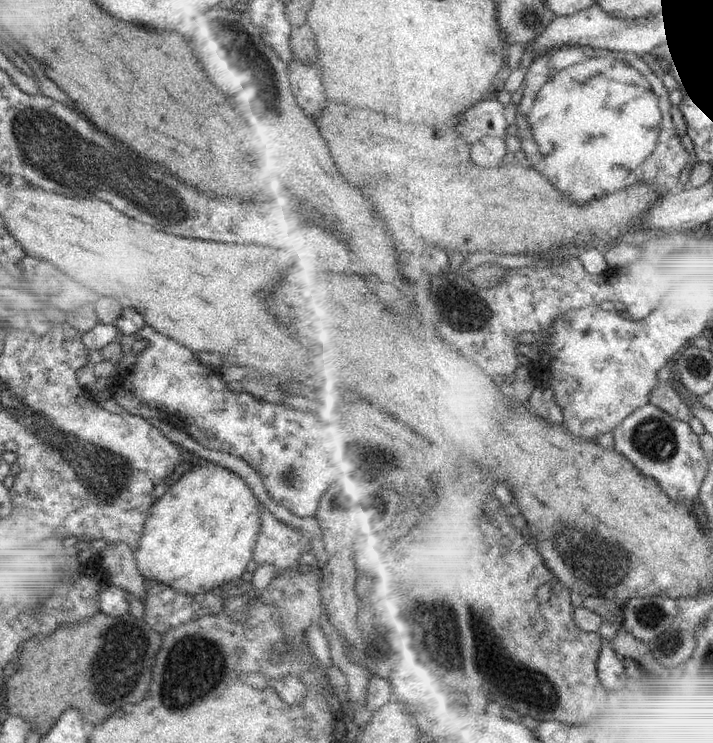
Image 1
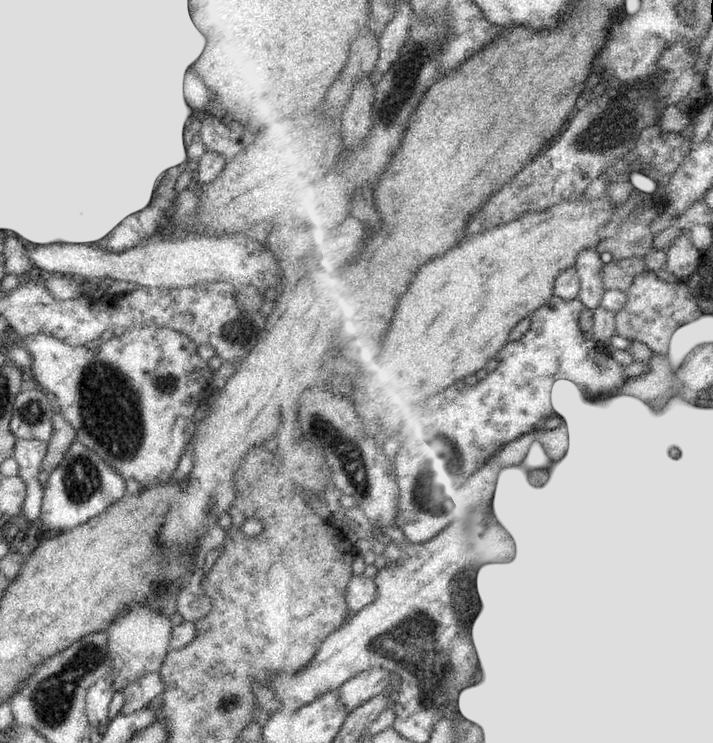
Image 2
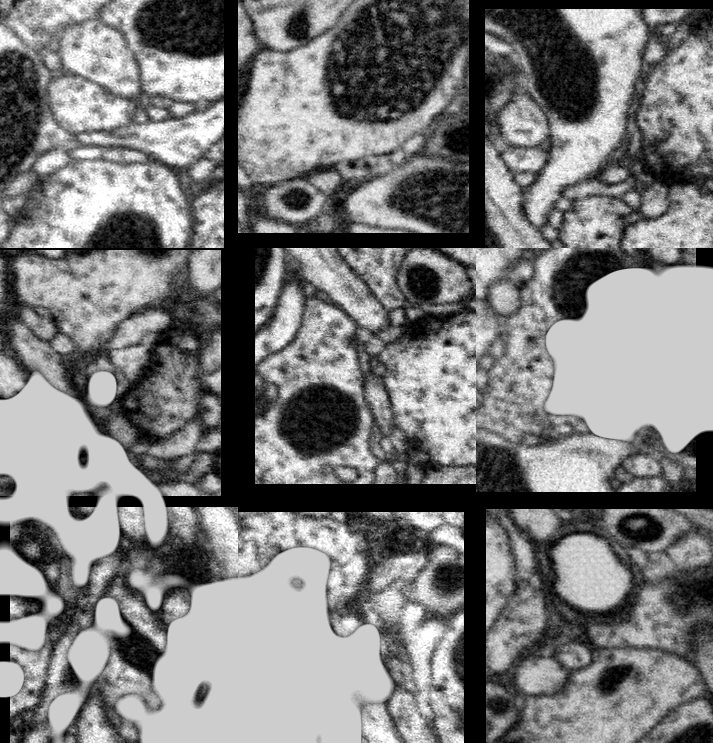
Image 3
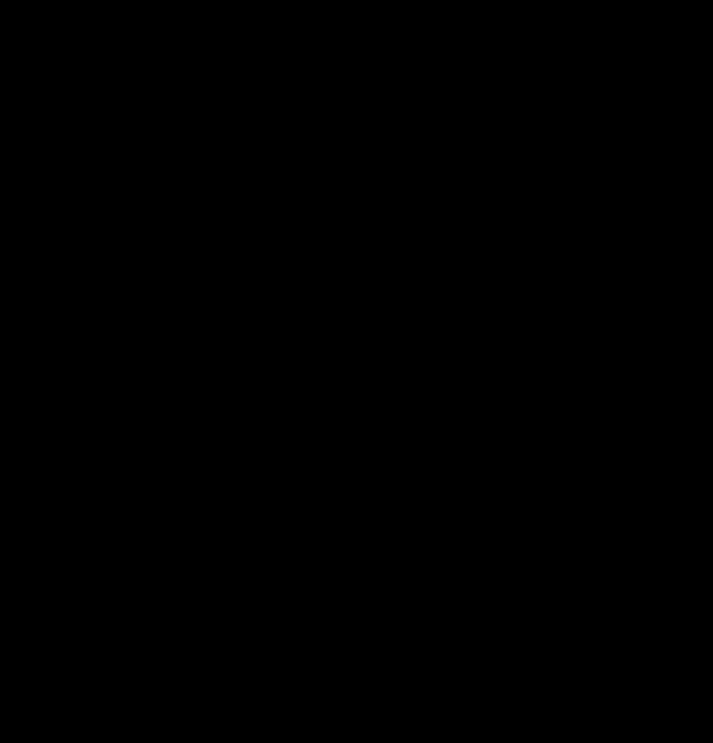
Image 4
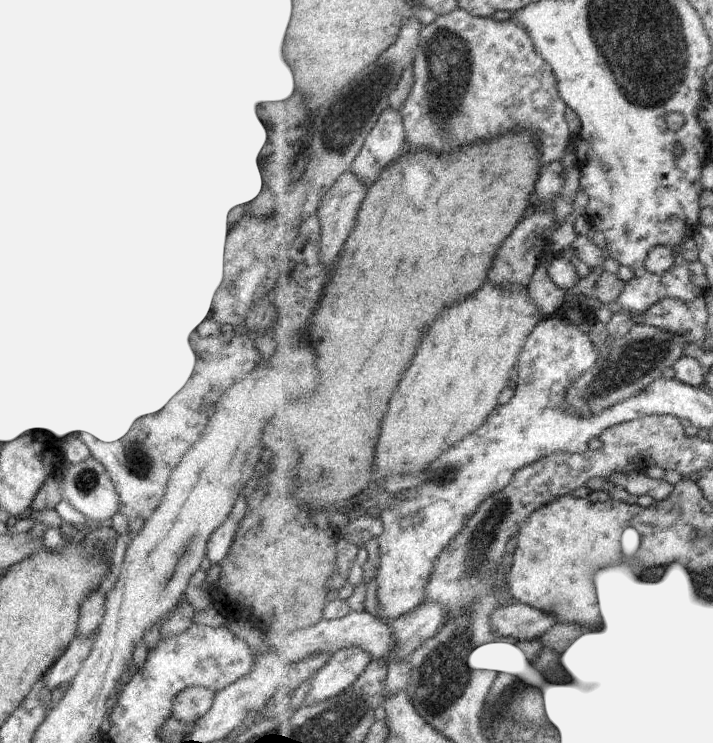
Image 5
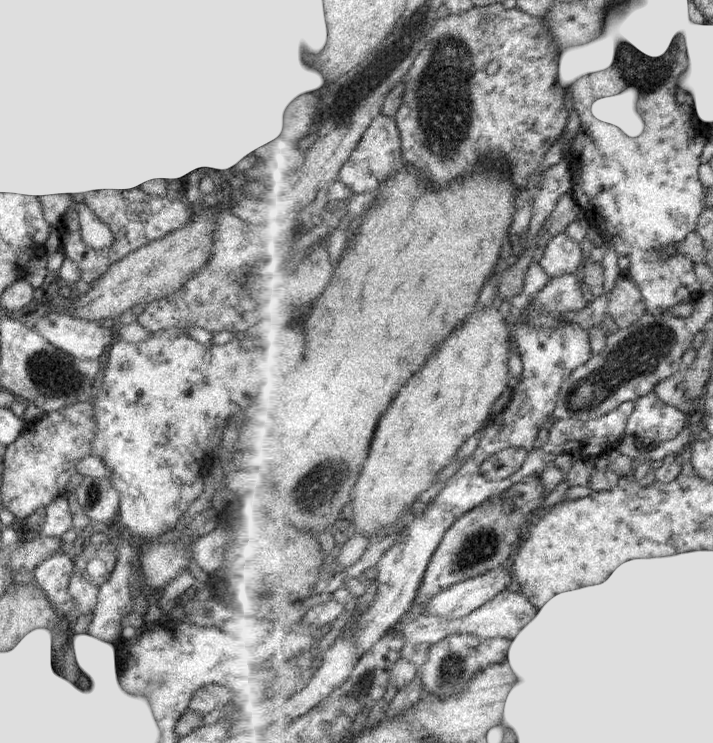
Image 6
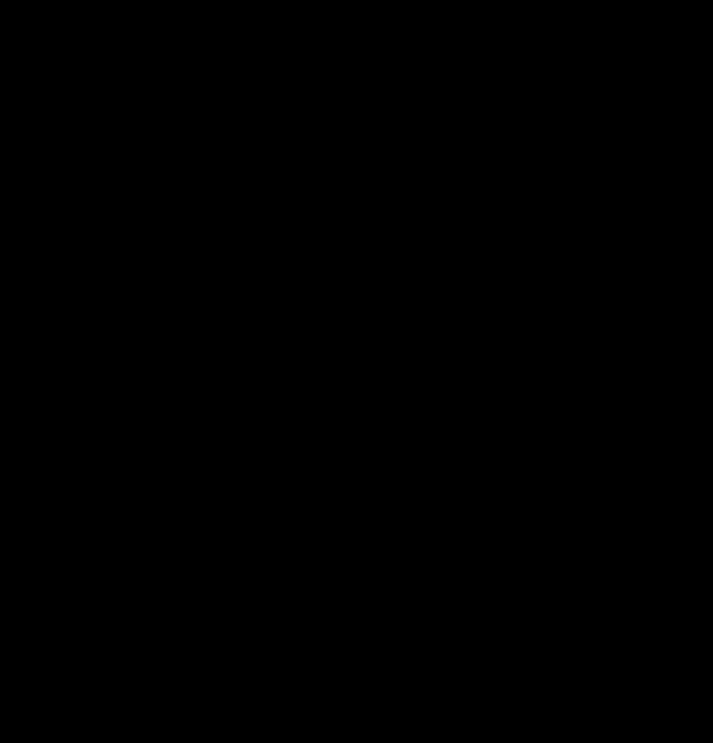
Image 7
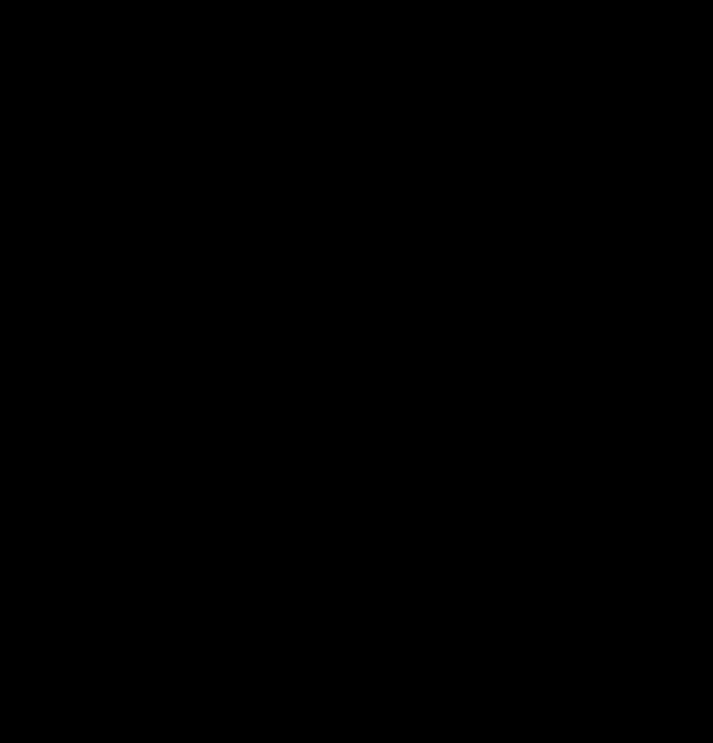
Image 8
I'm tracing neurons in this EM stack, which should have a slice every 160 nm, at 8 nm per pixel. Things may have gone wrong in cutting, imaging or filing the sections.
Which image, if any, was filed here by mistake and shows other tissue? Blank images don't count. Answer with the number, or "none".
3

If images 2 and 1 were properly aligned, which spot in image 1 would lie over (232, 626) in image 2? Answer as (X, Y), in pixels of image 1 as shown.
(519, 609)

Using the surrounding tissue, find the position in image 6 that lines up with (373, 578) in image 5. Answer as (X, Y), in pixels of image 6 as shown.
(373, 570)

